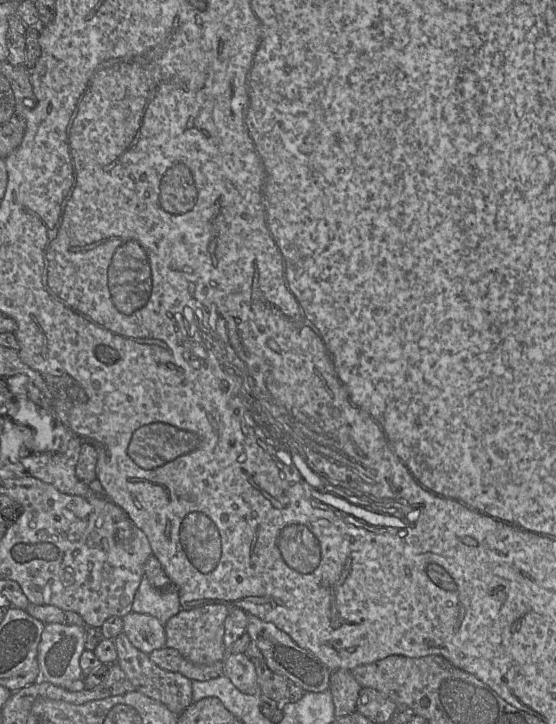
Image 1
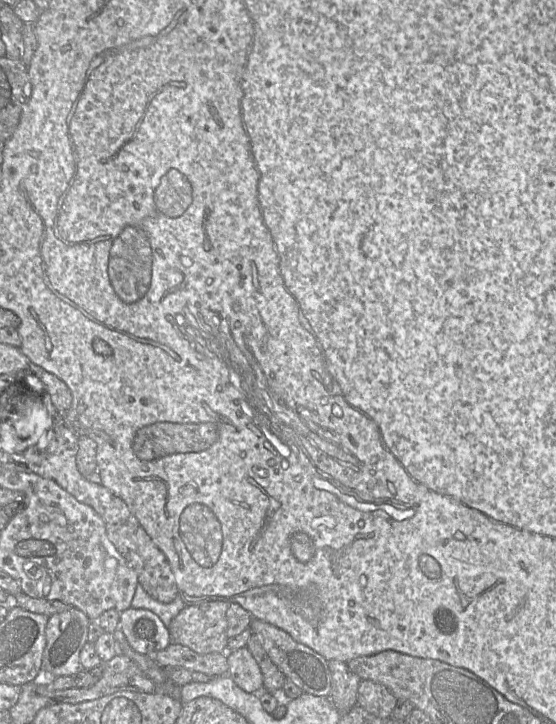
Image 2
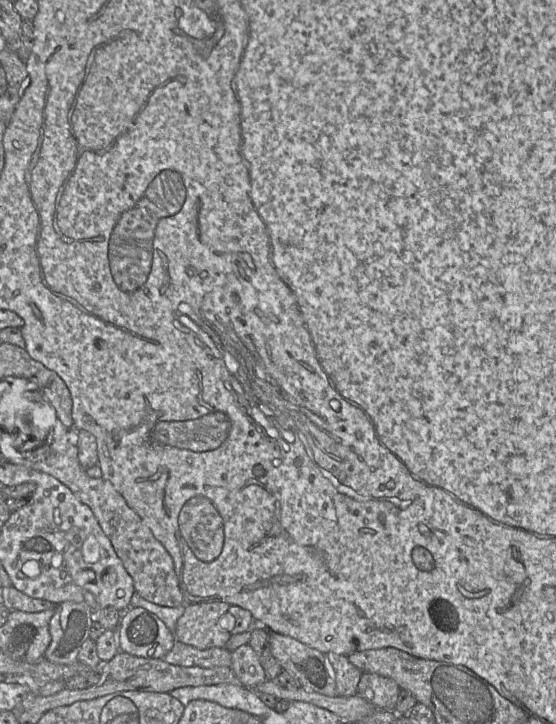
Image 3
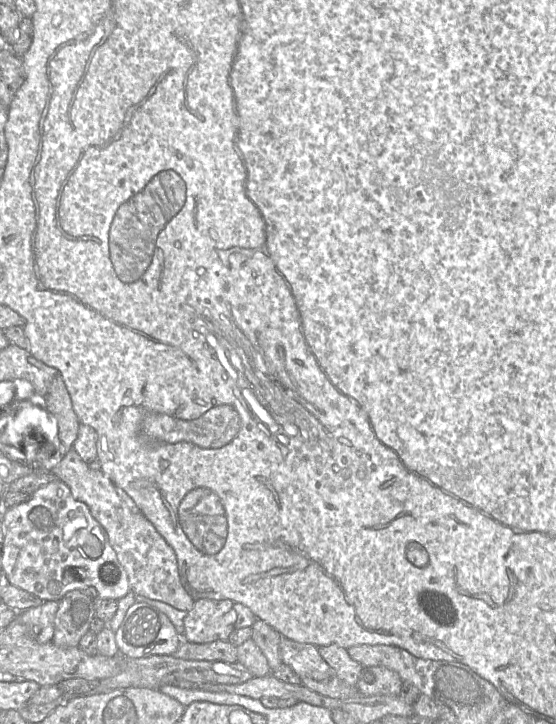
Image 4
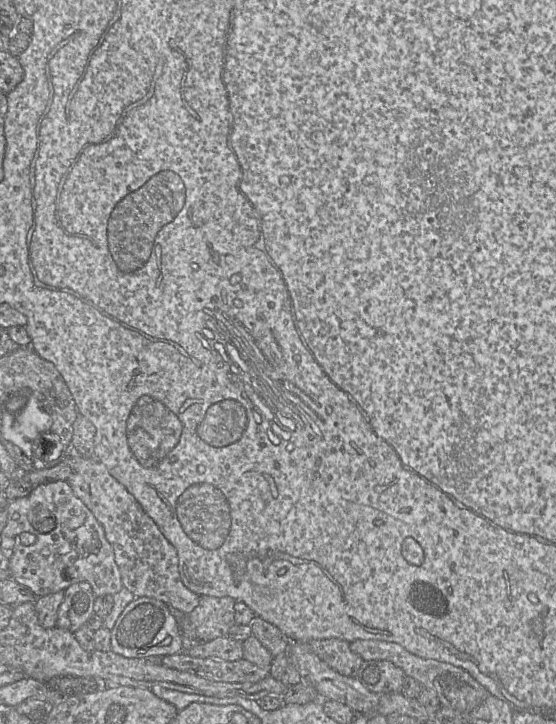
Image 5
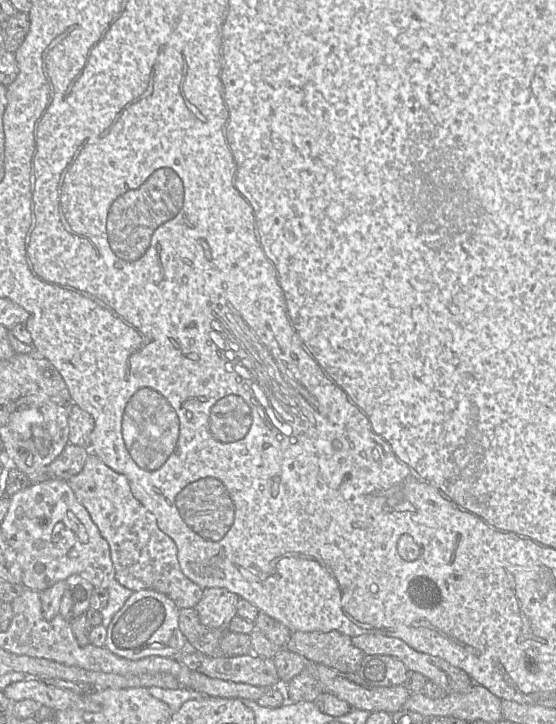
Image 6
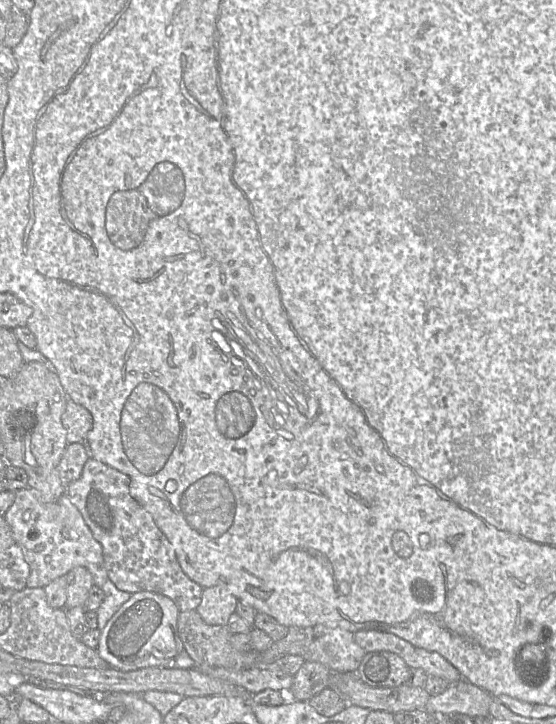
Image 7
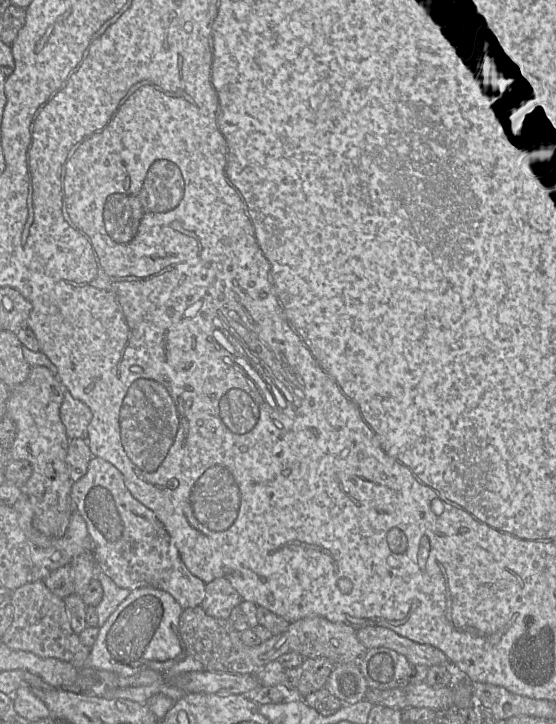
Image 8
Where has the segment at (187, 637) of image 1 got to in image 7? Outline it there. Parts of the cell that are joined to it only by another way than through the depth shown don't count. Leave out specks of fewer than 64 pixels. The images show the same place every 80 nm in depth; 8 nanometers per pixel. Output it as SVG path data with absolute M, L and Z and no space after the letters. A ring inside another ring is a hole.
M222 586L203 588L202 600L196 611L210 625L227 625L235 612L238 599Z

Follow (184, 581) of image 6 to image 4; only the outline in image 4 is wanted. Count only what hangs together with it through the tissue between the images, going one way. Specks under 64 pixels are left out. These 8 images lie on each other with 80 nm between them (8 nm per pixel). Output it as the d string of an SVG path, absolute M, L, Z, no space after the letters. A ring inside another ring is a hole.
M73 448L51 472L70 488L76 500L88 506L92 516L106 531L117 559L128 575L130 591L139 596L167 603L179 610L189 611L193 607L195 600L181 583L173 548L124 490L106 477L101 469L91 469Z

